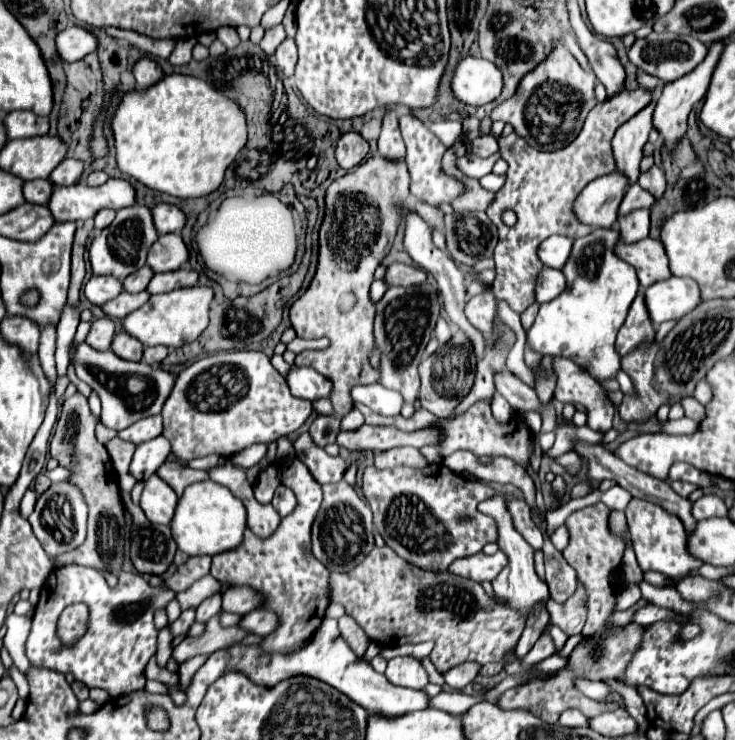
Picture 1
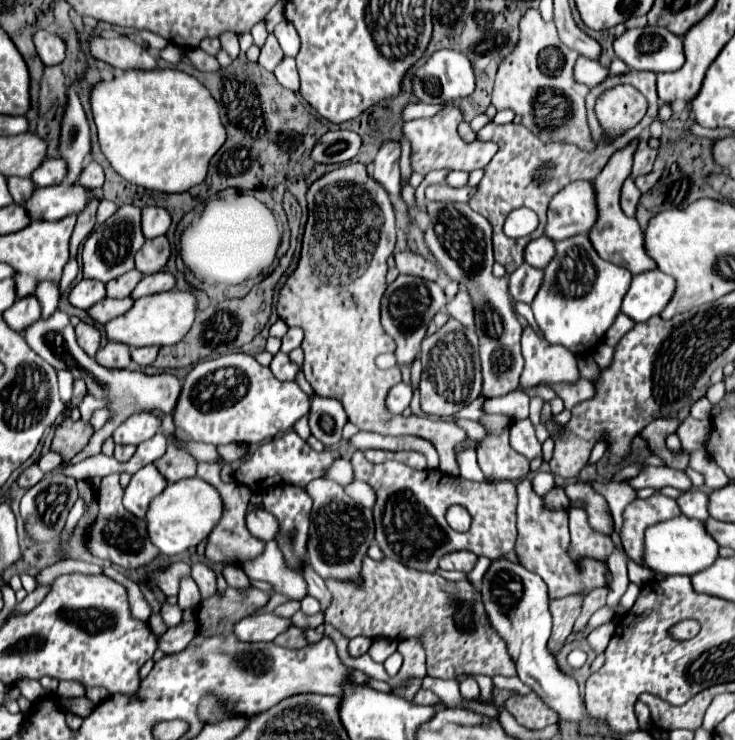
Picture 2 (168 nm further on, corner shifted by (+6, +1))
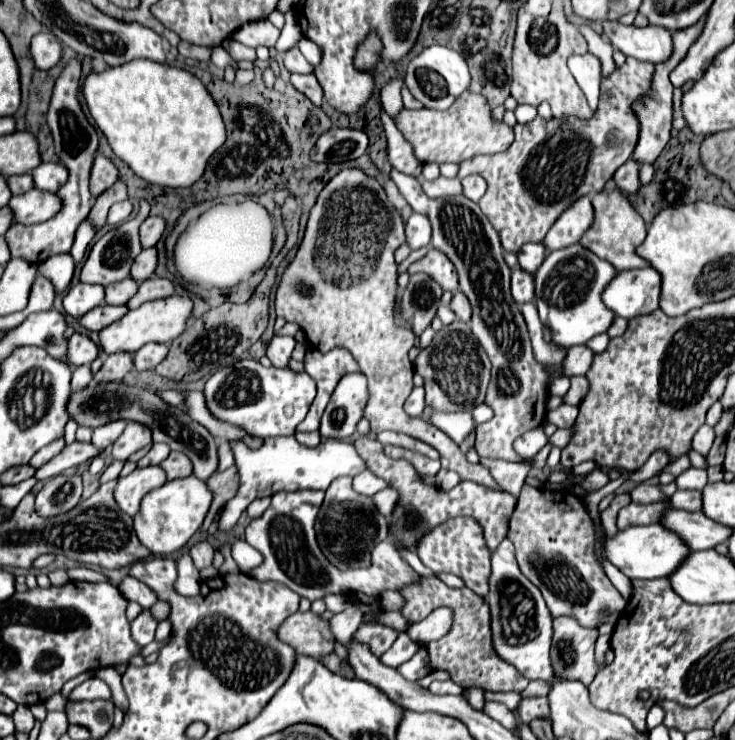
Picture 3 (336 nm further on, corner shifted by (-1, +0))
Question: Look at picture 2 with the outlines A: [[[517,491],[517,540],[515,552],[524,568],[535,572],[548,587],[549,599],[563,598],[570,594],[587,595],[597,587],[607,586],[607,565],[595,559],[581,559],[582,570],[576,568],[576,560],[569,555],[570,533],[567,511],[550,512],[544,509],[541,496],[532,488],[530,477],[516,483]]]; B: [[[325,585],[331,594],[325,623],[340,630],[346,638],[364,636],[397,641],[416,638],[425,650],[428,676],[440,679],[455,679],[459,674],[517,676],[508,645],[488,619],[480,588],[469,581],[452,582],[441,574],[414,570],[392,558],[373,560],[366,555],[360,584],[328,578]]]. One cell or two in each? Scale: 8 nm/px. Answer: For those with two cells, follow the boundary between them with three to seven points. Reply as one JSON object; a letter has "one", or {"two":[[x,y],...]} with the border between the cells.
{"A":"one","B":"one"}

